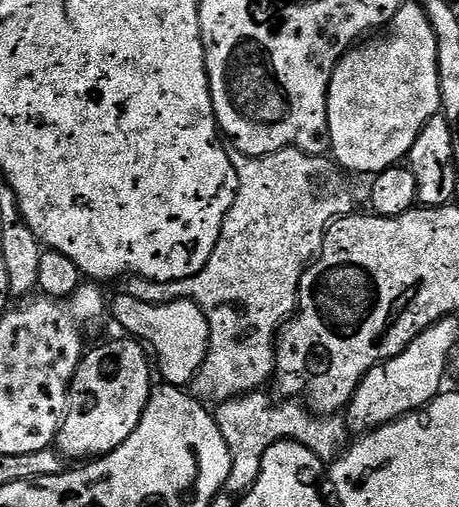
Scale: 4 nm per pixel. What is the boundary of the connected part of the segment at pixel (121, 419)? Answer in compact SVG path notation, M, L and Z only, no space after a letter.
M137 339L125 340L96 346L78 364L70 384L66 414L56 438L56 448L63 458L103 457L120 447L140 423L152 390L152 361L143 342Z

